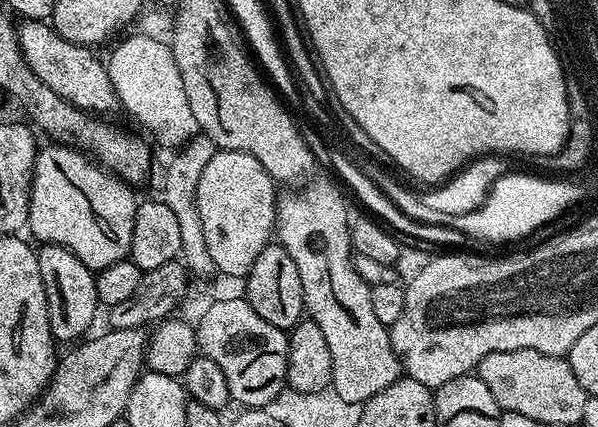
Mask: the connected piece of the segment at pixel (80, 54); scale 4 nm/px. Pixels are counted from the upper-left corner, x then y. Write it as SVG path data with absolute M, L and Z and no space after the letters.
M24 20L22 24L17 29L19 50L25 55L25 63L33 67L33 75L37 75L45 87L57 91L61 99L84 109L86 113L111 115L115 108L120 108L119 96L113 91L106 64L98 61L88 46L61 39L61 35L57 35L57 31L44 22Z

